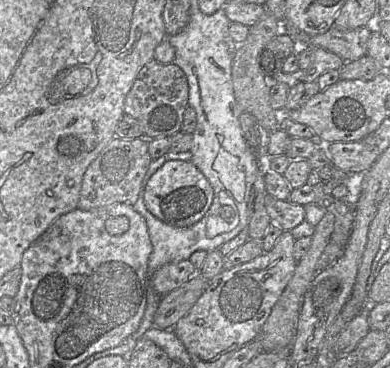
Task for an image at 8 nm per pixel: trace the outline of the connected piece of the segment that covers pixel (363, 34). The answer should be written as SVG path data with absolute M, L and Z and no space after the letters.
M332 26L323 33L311 35L309 45L335 53L345 62L353 61L367 54L371 32L372 26L354 29L338 29Z

